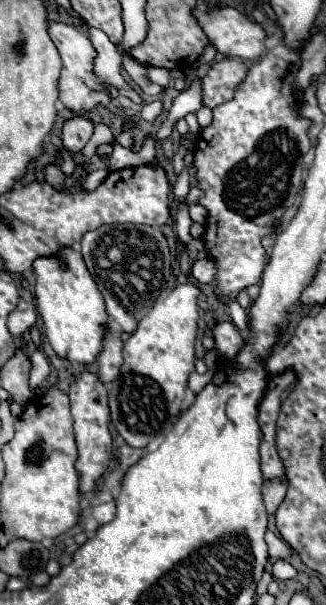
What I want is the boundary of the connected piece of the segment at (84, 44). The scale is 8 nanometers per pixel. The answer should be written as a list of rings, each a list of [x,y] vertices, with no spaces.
[[[49,22],[49,34],[63,60],[63,70],[59,78],[59,98],[65,104],[65,108],[69,108],[73,114],[89,114],[99,104],[107,106],[111,102],[111,94],[105,90],[99,76],[93,72],[93,62],[95,62],[97,52],[91,40],[79,28],[63,24],[63,22]]]

